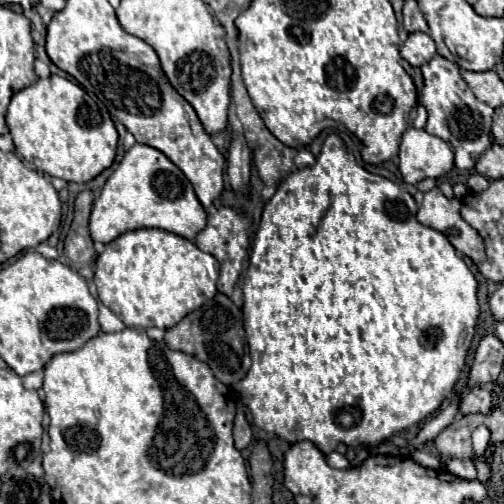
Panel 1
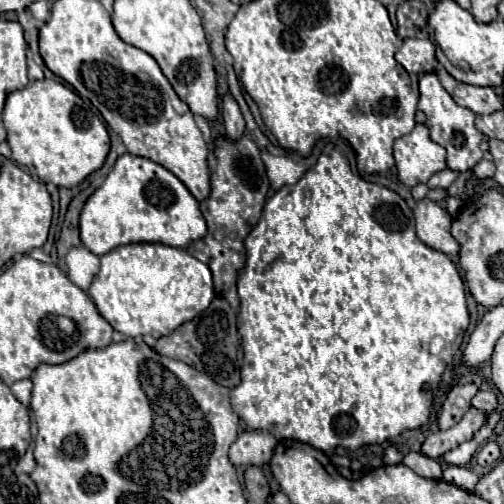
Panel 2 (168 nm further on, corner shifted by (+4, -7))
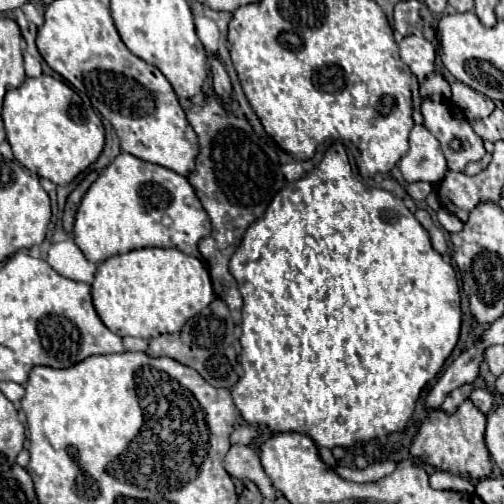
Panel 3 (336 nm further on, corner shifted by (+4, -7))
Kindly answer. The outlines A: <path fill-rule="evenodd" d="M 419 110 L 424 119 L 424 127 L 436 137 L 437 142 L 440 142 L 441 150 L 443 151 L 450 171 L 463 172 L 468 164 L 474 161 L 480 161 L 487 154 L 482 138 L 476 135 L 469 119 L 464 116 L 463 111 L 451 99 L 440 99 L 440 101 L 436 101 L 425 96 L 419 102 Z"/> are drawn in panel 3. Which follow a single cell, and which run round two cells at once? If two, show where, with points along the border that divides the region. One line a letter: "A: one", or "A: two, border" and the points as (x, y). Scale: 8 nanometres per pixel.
A: one

